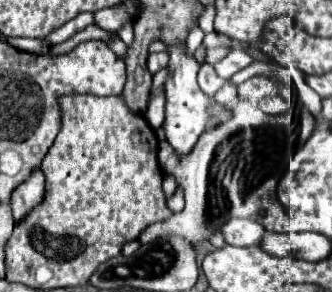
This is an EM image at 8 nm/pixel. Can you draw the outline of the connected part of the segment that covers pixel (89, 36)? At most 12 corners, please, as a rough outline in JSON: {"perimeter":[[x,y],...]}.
{"perimeter":[[88,26],[76,32],[62,44],[56,44],[54,52],[70,52],[84,40],[112,40],[116,32]]}

